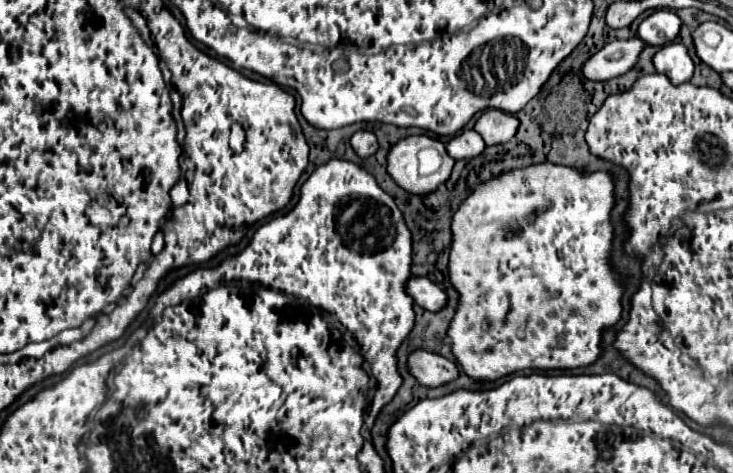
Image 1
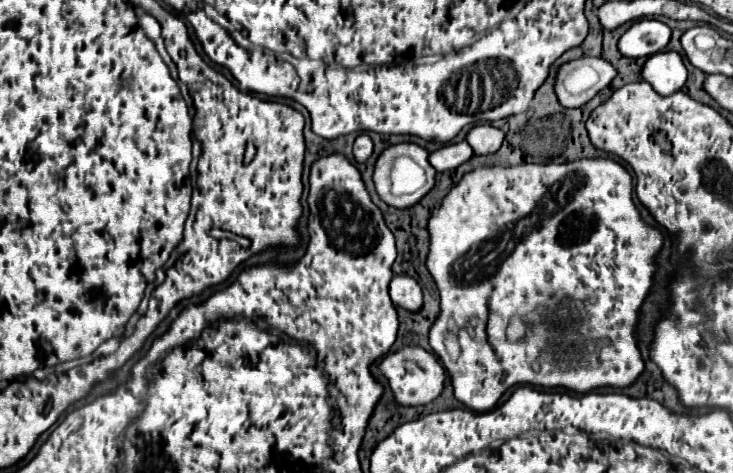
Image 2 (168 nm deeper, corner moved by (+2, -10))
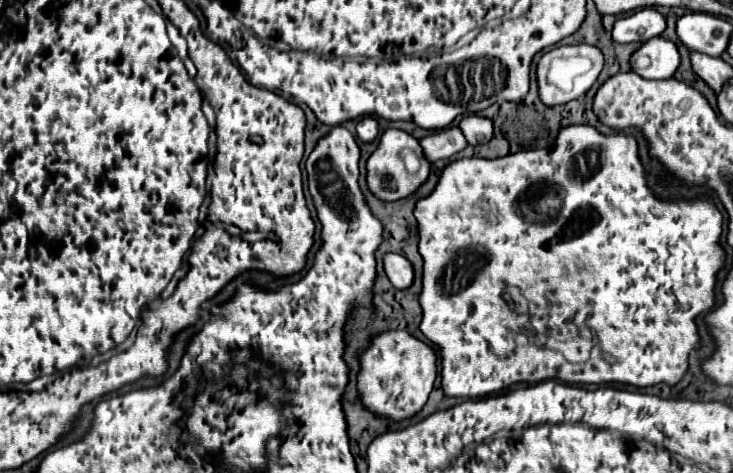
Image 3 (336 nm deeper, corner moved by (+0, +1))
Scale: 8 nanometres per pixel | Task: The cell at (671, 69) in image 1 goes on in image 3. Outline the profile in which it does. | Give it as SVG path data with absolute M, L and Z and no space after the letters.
M654 37L632 53L630 65L644 79L670 79L680 67L680 53L672 41Z

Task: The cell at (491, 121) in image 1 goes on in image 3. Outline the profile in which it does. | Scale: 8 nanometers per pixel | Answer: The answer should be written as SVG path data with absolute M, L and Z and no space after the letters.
M478 115L464 117L460 121L460 129L462 129L462 133L470 145L488 143L492 139L492 131L494 131L492 121L486 117L478 117Z

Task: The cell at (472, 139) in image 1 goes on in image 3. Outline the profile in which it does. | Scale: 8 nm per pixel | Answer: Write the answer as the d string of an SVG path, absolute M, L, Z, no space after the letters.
M450 127L450 129L442 129L434 135L428 135L424 139L420 139L420 145L424 149L424 155L430 163L438 161L438 159L448 159L454 153L462 151L468 143L464 139L464 133L458 127Z

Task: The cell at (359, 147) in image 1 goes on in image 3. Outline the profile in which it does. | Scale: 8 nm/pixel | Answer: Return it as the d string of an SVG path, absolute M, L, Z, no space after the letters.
M364 117L356 125L356 135L364 143L372 143L378 135L378 121L374 117Z

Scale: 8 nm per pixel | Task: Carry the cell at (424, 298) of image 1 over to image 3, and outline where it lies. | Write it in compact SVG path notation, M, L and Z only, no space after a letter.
M388 253L384 257L384 271L396 289L408 289L412 285L414 271L410 261L406 261L406 257L398 253Z

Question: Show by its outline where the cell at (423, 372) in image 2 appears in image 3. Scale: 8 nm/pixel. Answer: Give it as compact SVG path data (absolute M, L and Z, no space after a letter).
M384 331L372 343L372 347L362 355L362 369L358 375L358 391L362 403L394 421L406 419L420 411L434 389L436 381L436 349L416 339L406 331Z

